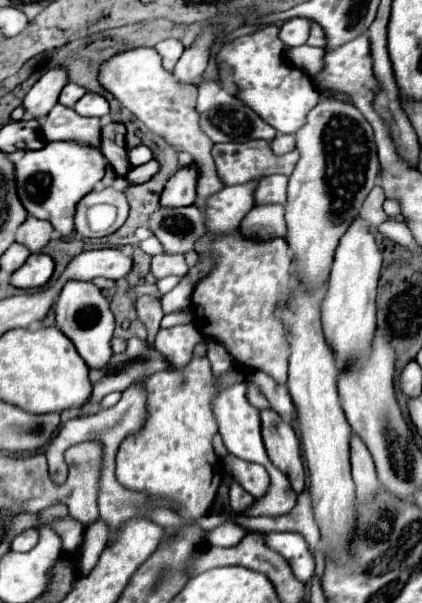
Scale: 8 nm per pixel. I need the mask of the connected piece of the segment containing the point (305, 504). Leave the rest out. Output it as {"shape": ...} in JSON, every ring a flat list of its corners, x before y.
{"shape":[[304,489,298,497,296,507,290,513,269,517,247,517,235,515,234,522,238,523,246,530,271,532,271,531,296,531,298,528,300,533,306,539,311,554,314,556,318,541,320,540,320,531,313,518,312,499,310,499,310,491]]}

